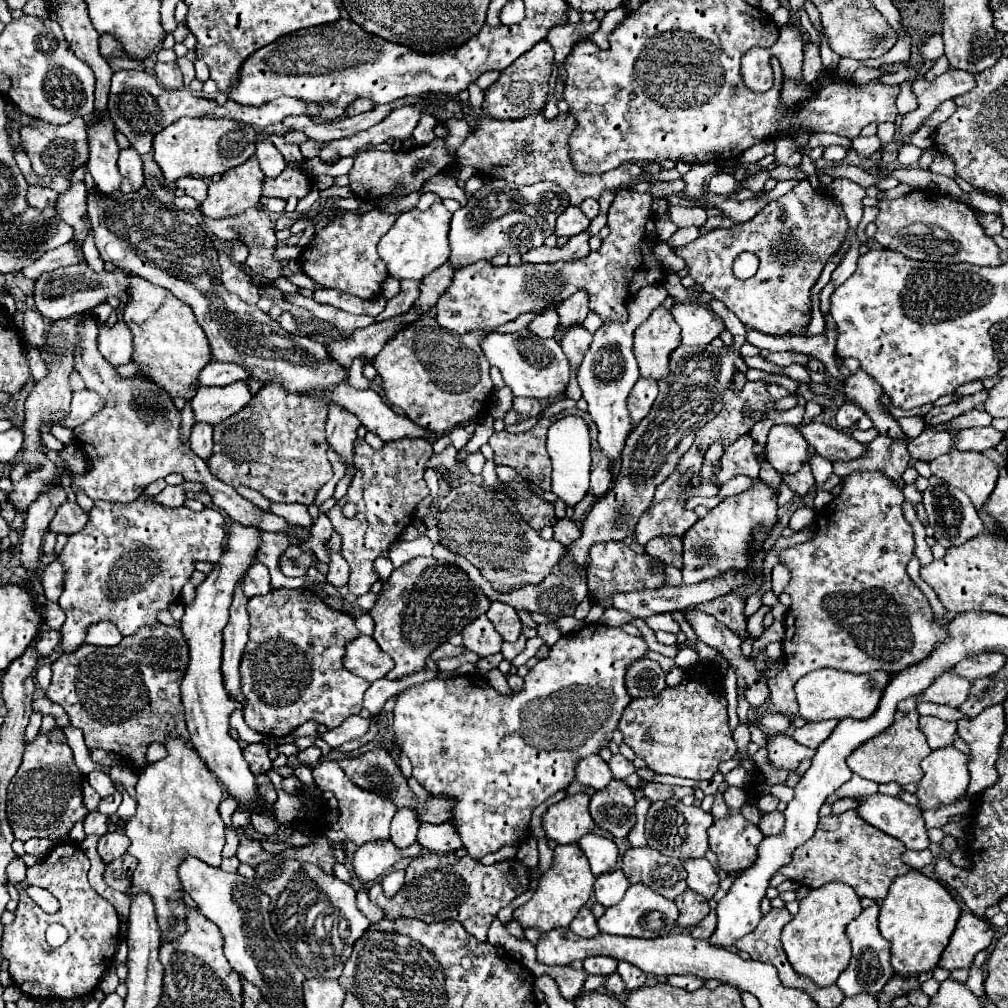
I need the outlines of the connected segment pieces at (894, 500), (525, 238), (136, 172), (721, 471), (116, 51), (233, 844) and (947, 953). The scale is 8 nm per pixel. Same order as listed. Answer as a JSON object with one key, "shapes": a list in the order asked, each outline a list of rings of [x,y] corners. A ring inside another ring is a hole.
{"shapes":[[[[856,471],[842,479],[840,495],[820,509],[816,517],[816,535],[800,545],[788,547],[780,553],[780,561],[788,565],[792,579],[786,593],[792,599],[794,612],[787,612],[784,619],[784,669],[774,679],[768,681],[770,699],[764,703],[770,713],[798,715],[798,705],[794,699],[794,683],[816,669],[834,667],[850,673],[870,673],[886,671],[896,673],[896,669],[906,669],[914,661],[922,661],[930,649],[946,631],[940,623],[932,619],[932,609],[926,595],[906,573],[908,561],[914,557],[914,531],[902,513],[902,487],[880,471]]],[[[494,179],[486,185],[482,185],[482,189],[478,189],[464,207],[460,207],[454,215],[452,215],[452,227],[448,233],[448,241],[450,241],[450,259],[448,263],[452,265],[452,269],[462,269],[466,265],[472,265],[480,259],[490,261],[496,255],[524,255],[530,249],[542,247],[544,239],[548,235],[554,233],[554,225],[556,225],[556,217],[568,207],[568,197],[566,191],[560,185],[554,183],[534,183],[534,185],[514,185],[510,181],[502,181],[502,179]]],[[[132,147],[120,151],[118,169],[120,169],[124,179],[122,179],[122,189],[118,193],[114,193],[114,197],[120,197],[124,193],[132,193],[138,187],[142,187],[142,183],[144,183],[144,177],[142,177],[142,159],[140,159],[140,155]]],[[[746,433],[744,437],[738,437],[722,455],[722,463],[716,473],[716,487],[722,487],[726,481],[740,473],[750,473],[752,477],[758,477],[760,473],[760,461],[754,453],[756,441]]],[[[110,33],[100,35],[100,53],[102,57],[128,57],[128,53],[122,49],[122,43]]],[[[226,829],[226,845],[224,845],[224,851],[222,851],[222,855],[224,857],[232,857],[234,853],[236,853],[236,847],[238,847],[238,835],[236,835],[236,831],[234,829]]],[[[962,913],[938,965],[948,971],[968,969],[976,953],[992,943],[992,937],[994,929],[984,919],[974,917],[972,913]]]]}

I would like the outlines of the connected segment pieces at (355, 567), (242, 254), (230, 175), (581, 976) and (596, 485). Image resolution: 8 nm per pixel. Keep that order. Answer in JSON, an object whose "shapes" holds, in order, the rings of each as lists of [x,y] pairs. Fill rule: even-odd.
{"shapes":[[[[404,437],[384,443],[380,451],[374,451],[364,439],[356,439],[354,453],[356,473],[352,477],[348,493],[326,513],[326,517],[342,535],[342,557],[350,565],[348,589],[354,595],[364,595],[370,591],[372,583],[378,581],[378,575],[372,567],[374,559],[380,555],[388,555],[388,547],[400,537],[404,527],[410,525],[416,505],[428,495],[424,471],[434,451],[426,439]],[[344,503],[354,503],[358,507],[354,519],[346,519],[342,515]]],[[[236,241],[236,243],[234,243],[234,247],[230,249],[230,257],[232,257],[232,261],[234,261],[234,263],[242,265],[242,263],[246,261],[246,257],[248,257],[248,249],[246,249],[246,245],[244,245],[242,241]]],[[[254,157],[226,171],[220,181],[210,183],[208,197],[200,205],[200,211],[208,219],[224,219],[244,213],[250,207],[260,205],[264,173]]],[[[532,961],[530,971],[548,971],[554,977],[554,981],[558,983],[560,995],[568,1001],[572,1001],[578,995],[578,991],[584,985],[584,979],[586,979],[584,971],[574,971],[572,967],[546,967],[546,965],[540,965],[538,961]]],[[[566,409],[566,415],[580,415],[584,421],[586,421],[591,439],[591,473],[590,473],[590,495],[594,497],[602,497],[606,491],[608,491],[608,485],[612,481],[612,469],[610,469],[610,461],[606,461],[598,449],[598,443],[596,443],[596,437],[598,437],[598,429],[596,425],[592,423],[592,417],[588,411],[580,411],[580,409]]]]}

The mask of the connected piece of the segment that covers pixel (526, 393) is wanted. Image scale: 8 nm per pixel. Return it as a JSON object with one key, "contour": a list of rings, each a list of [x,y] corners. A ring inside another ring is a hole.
{"contour":[[[522,329],[518,333],[490,331],[480,341],[480,347],[488,363],[500,369],[504,383],[512,389],[516,397],[548,399],[548,397],[556,397],[558,393],[562,393],[568,385],[568,379],[570,379],[568,359],[556,339],[540,339],[528,329]]]}

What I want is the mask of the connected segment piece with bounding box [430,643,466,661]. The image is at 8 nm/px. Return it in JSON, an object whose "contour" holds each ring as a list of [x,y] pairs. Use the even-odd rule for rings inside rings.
{"contour":[[[442,643],[442,645],[430,655],[430,659],[432,659],[432,661],[438,661],[438,659],[442,659],[442,657],[460,657],[462,653],[466,653],[464,647],[454,647],[454,645],[450,645],[450,643]]]}

